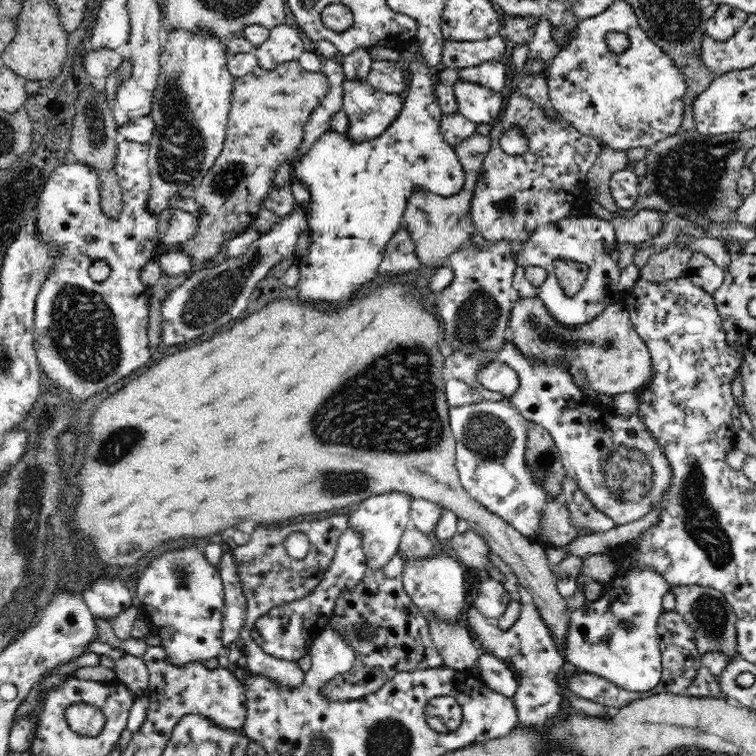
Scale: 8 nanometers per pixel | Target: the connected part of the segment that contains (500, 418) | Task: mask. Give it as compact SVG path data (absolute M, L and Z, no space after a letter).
M505 399L449 407L449 423L455 438L455 465L464 490L488 511L534 540L549 498L524 462L527 420Z

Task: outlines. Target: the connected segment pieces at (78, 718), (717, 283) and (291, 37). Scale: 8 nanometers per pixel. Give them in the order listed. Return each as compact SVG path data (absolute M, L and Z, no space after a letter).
M72 704L64 715L70 729L83 736L98 736L106 726L106 716L89 704Z
M693 253L688 267L684 277L708 294L713 295L724 282L725 270L702 253Z
M285 22L271 28L268 38L254 50L257 64L264 69L273 69L279 64L299 60L305 52L301 31Z

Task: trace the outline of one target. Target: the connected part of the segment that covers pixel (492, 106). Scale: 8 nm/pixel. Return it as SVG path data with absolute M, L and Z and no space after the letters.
M458 80L453 85L457 111L476 124L492 124L504 106L504 97L487 86Z

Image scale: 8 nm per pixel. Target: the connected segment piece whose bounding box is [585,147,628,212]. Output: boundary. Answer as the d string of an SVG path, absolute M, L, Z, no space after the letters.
M603 147L594 164L585 176L587 189L591 199L599 202L604 208L616 212L619 206L616 198L610 192L610 177L628 165L626 151Z

